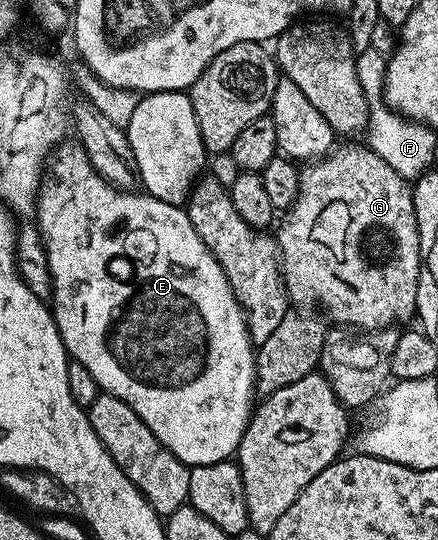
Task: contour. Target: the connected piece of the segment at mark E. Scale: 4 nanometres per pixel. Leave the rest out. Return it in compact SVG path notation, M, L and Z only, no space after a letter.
M63 142L53 150L52 159L44 168L42 183L38 185L36 205L36 219L38 227L42 230L50 267L54 321L60 330L60 338L64 342L69 359L80 362L80 366L90 371L101 391L120 398L120 402L128 402L128 406L132 406L132 410L136 410L136 414L144 418L144 426L148 426L148 430L152 430L152 434L156 434L156 438L160 438L160 442L165 448L172 450L172 454L176 454L180 462L193 466L231 459L238 451L238 443L242 440L256 404L256 346L250 340L250 332L246 328L246 315L232 294L232 286L228 286L224 270L220 270L216 258L210 253L208 246L204 246L200 234L196 234L185 207L160 202L155 196L143 194L138 190L114 188L92 166L81 143L70 143Z

